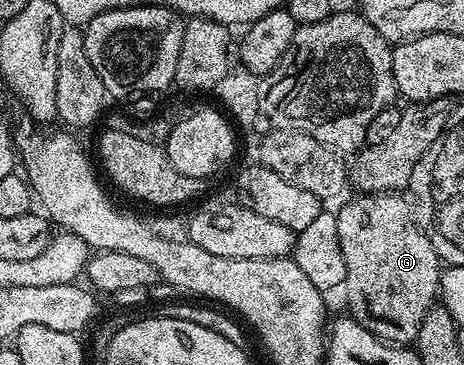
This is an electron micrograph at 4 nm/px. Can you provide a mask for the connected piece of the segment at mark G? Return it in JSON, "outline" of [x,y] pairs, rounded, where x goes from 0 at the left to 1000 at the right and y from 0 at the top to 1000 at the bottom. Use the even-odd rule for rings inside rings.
{"outline":[[[784,526],[778,542],[722,578],[728,668],[737,668],[737,712],[746,712],[741,784],[750,795],[756,868],[830,942],[877,951],[894,940],[918,855],[944,816],[953,710],[935,668],[897,605],[890,556],[862,526]]]}

